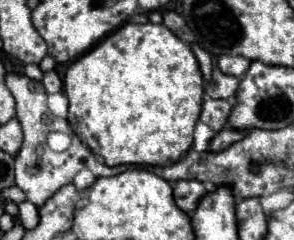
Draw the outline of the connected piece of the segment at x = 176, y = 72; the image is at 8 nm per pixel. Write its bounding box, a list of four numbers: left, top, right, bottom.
[65,22,203,166]

